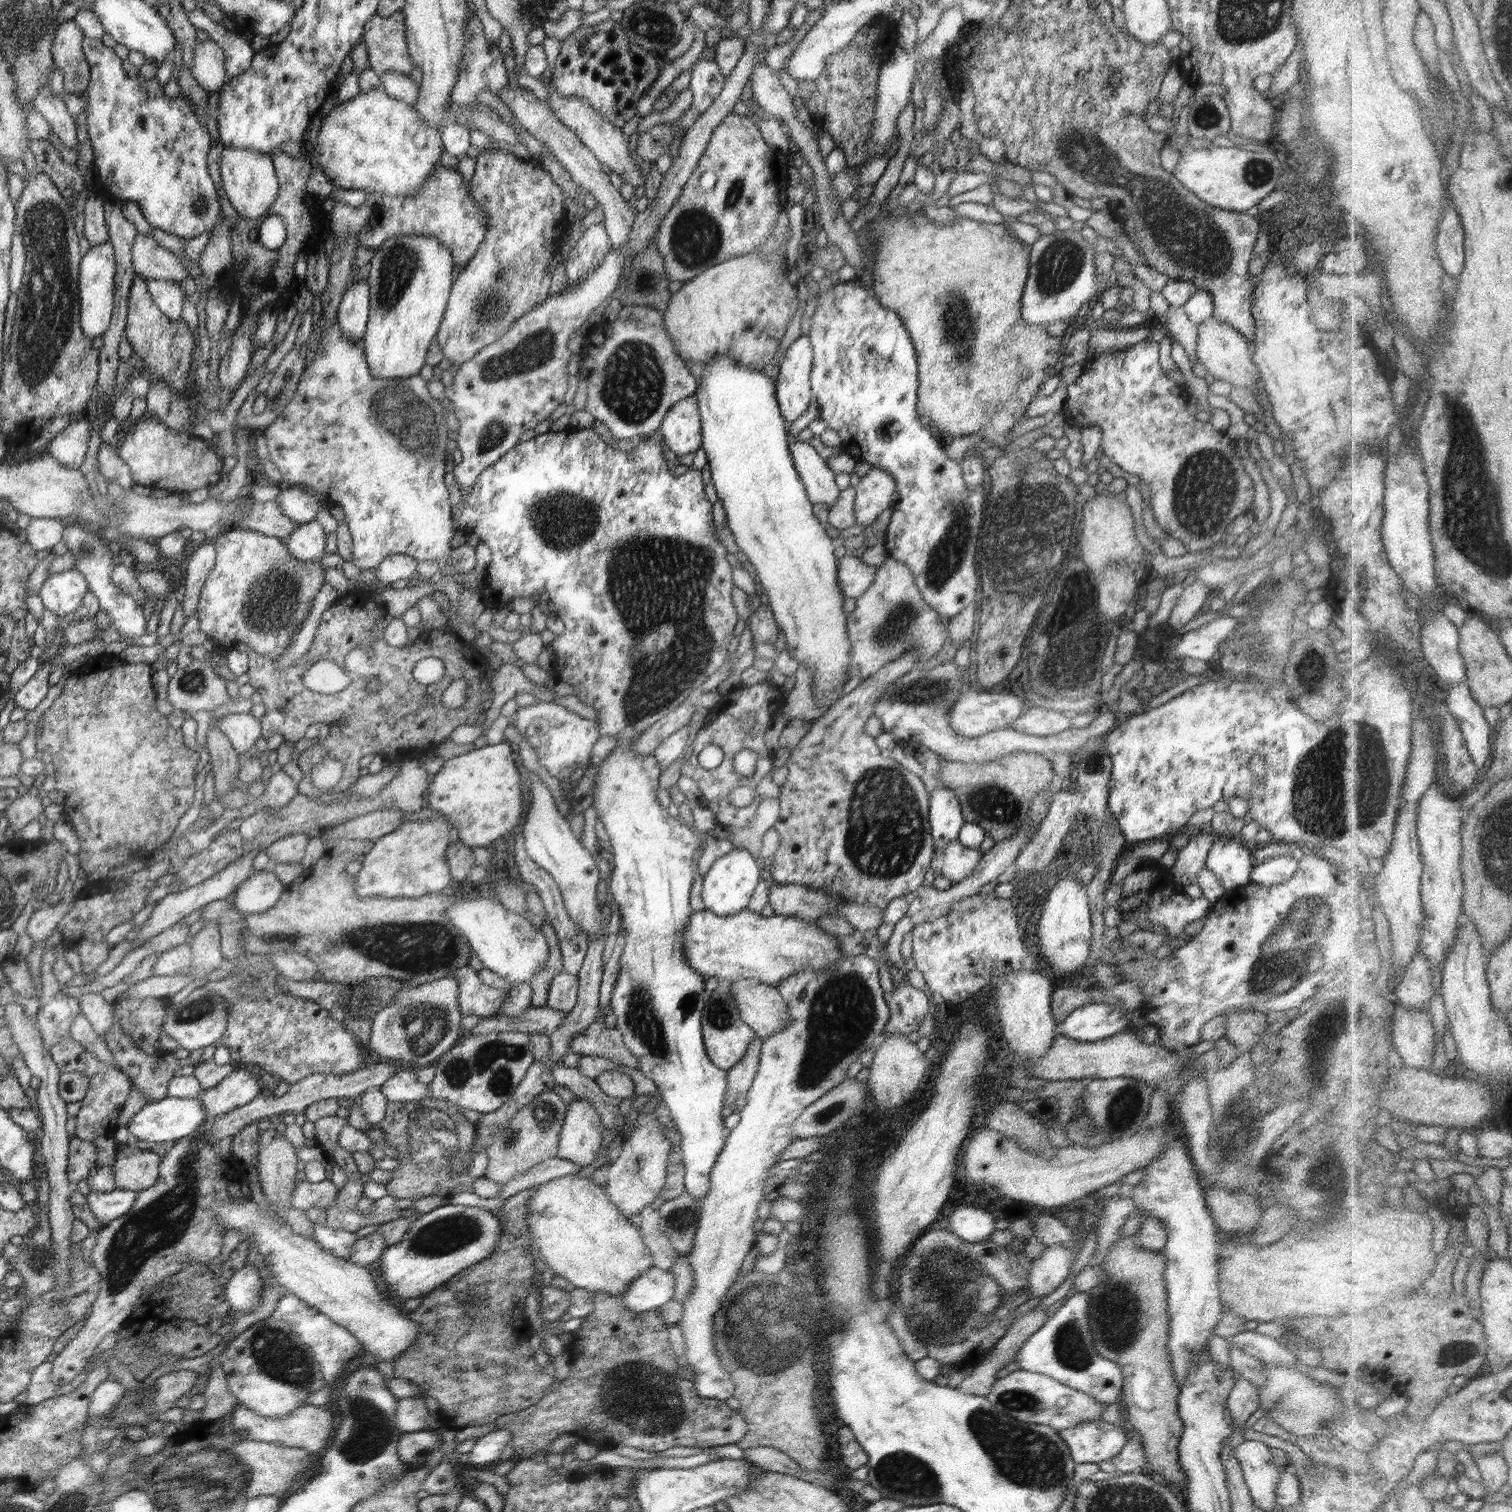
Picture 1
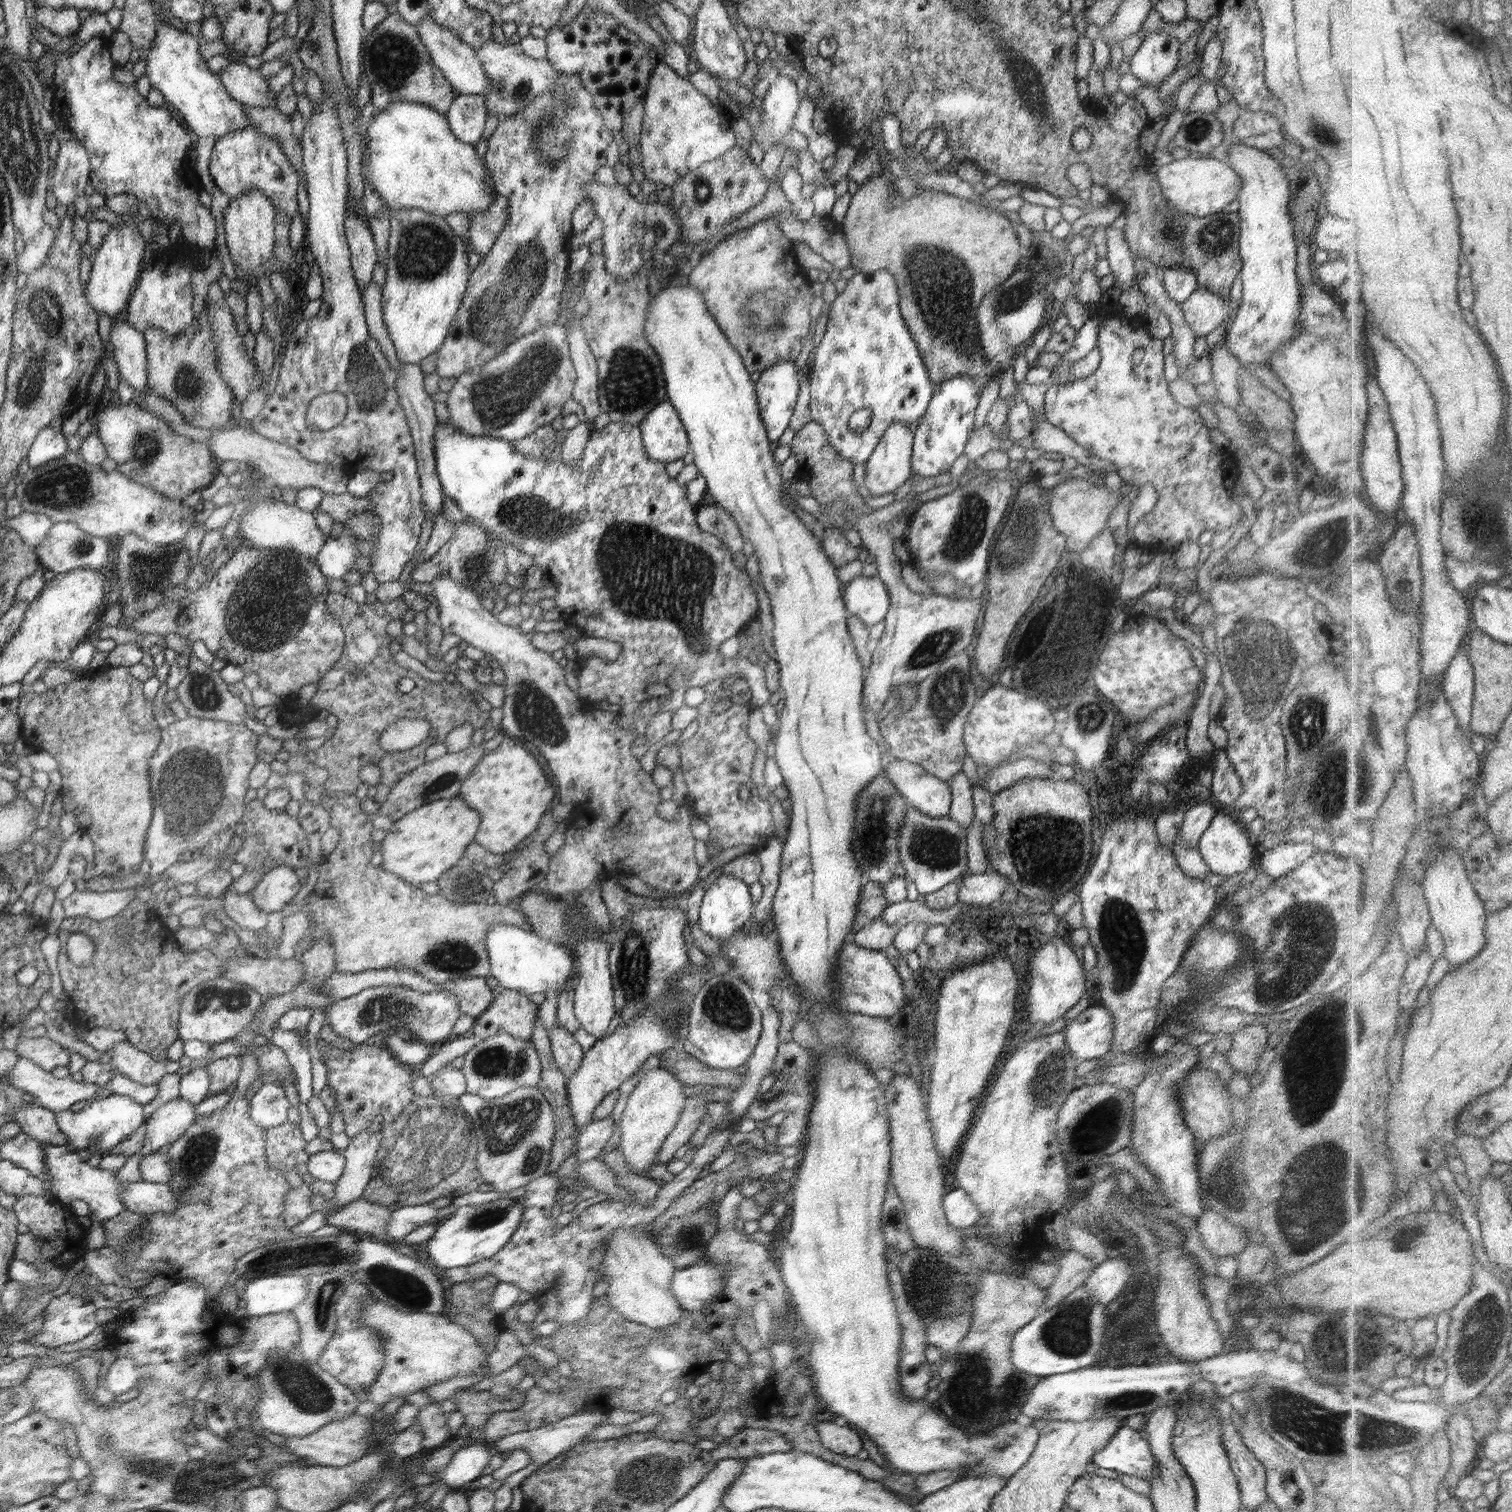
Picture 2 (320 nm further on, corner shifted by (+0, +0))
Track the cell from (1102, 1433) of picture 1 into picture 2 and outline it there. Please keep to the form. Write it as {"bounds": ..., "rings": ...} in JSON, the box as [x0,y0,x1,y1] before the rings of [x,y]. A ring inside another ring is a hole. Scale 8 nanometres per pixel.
{"bounds":[1092,1424,1159,1481],"rings":[[[1126,1424],[1112,1437],[1111,1442],[1093,1456],[1092,1463],[1146,1481],[1159,1474],[1156,1458],[1144,1434]]]}

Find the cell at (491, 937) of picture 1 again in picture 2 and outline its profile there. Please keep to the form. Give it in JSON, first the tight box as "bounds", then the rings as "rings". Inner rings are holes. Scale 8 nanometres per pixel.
{"bounds":[487,925,575,996],"rings":[[[492,925],[488,929],[487,950],[492,975],[498,980],[499,986],[522,991],[528,996],[560,992],[575,977],[575,958],[569,947],[549,942],[519,927]]]}

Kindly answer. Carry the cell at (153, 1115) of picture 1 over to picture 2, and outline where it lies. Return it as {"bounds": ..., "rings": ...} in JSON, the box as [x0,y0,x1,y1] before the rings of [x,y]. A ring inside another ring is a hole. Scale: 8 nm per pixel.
{"bounds":[55,1095,146,1156],"rings":[[[110,1095],[106,1098],[87,1101],[84,1108],[74,1112],[70,1109],[55,1113],[60,1130],[67,1136],[69,1147],[83,1156],[102,1155],[130,1137],[139,1126],[146,1122],[145,1105],[126,1095]]]}

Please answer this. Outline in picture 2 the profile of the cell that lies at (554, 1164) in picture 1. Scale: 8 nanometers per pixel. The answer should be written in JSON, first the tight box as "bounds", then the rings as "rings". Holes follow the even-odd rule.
{"bounds":[574,1117,616,1163],"rings":[[[612,1117],[601,1121],[592,1120],[585,1124],[579,1131],[577,1143],[574,1146],[577,1163],[596,1159],[614,1132],[616,1132],[616,1122]]]}

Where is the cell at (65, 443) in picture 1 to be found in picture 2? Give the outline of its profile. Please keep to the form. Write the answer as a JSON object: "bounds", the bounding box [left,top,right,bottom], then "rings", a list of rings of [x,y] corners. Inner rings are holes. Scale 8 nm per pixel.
{"bounds":[28,427,68,468],"rings":[[[52,427],[42,429],[31,447],[31,454],[28,455],[29,466],[36,468],[45,462],[58,460],[67,451],[68,445],[62,431],[54,430]]]}

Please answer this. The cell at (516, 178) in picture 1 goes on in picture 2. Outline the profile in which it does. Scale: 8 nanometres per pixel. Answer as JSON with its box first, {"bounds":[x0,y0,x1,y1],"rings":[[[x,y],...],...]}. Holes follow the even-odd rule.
{"bounds":[435,73,618,380],"rings":[[[559,73],[557,84],[559,84],[559,88],[552,90],[550,93],[544,93],[540,98],[536,98],[534,104],[526,106],[524,110],[520,110],[520,112],[516,113],[514,116],[506,117],[505,119],[502,118],[492,136],[487,139],[488,146],[486,154],[484,155],[485,163],[494,176],[495,190],[508,199],[509,220],[507,221],[507,226],[505,226],[500,237],[495,242],[494,247],[491,249],[491,252],[481,257],[481,261],[472,272],[470,284],[468,284],[468,288],[465,290],[464,298],[462,299],[460,308],[458,308],[458,313],[456,313],[452,325],[450,325],[448,337],[446,337],[442,347],[437,351],[437,366],[435,372],[441,377],[441,380],[449,378],[458,379],[465,373],[468,373],[468,371],[476,370],[476,368],[484,365],[484,362],[492,361],[492,358],[499,357],[509,345],[512,345],[512,343],[518,341],[518,339],[534,333],[534,331],[542,328],[542,326],[548,326],[559,319],[560,298],[562,298],[564,286],[566,286],[569,254],[571,252],[570,240],[573,236],[571,231],[571,218],[576,207],[587,200],[587,190],[585,189],[587,182],[593,180],[594,174],[596,174],[596,170],[598,170],[600,166],[606,165],[605,152],[606,148],[608,148],[608,144],[618,140],[618,138],[605,126],[604,117],[598,112],[598,108],[596,108],[596,104],[594,104],[593,94],[590,94],[590,90],[583,85],[580,77]]]}

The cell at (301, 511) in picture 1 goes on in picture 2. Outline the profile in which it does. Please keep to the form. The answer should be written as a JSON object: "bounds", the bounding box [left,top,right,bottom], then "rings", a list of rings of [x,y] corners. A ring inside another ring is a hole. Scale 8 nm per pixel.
{"bounds":[315,492,371,524],"rings":[[[346,492],[344,494],[326,494],[315,513],[326,512],[333,518],[333,522],[345,524],[352,514],[369,510],[371,500],[368,497],[358,498]]]}

